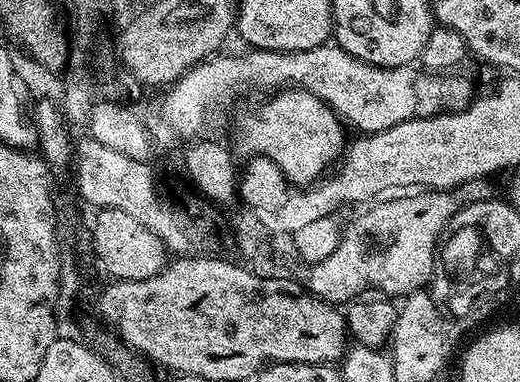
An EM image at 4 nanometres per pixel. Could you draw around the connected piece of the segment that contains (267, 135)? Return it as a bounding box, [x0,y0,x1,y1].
[239,95,345,187]

